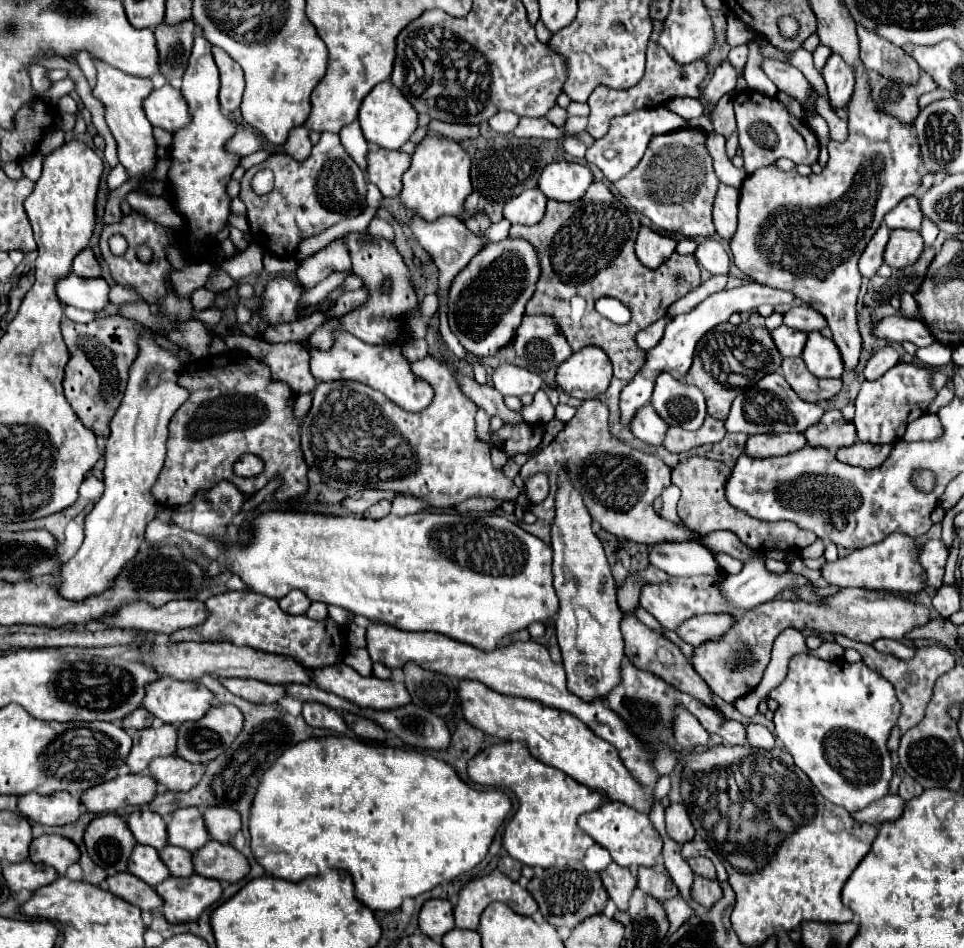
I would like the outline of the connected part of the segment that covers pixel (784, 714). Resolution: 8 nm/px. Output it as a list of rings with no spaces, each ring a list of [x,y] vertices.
[[[805,652],[791,656],[787,678],[777,688],[773,688],[769,696],[779,702],[773,718],[777,736],[797,766],[801,766],[801,770],[829,802],[853,814],[889,794],[893,764],[887,740],[893,726],[897,724],[897,718],[901,716],[901,702],[897,700],[895,688],[891,682],[887,682],[887,678],[871,670],[865,662],[857,662],[857,666],[843,666],[841,662],[827,662]]]

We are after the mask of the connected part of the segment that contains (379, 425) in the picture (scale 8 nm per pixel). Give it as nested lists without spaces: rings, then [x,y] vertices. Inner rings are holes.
[[[433,356],[412,362],[411,369],[417,376],[427,380],[435,392],[435,398],[429,404],[429,408],[417,414],[401,410],[389,398],[359,382],[337,380],[337,382],[317,384],[311,412],[305,416],[305,422],[301,424],[301,448],[309,468],[313,470],[317,468],[321,480],[335,490],[343,490],[343,492],[345,490],[355,492],[365,488],[389,490],[395,494],[413,496],[417,500],[421,498],[421,502],[437,510],[457,508],[457,504],[469,498],[489,496],[501,502],[515,500],[519,496],[519,488],[513,482],[509,482],[501,474],[501,470],[495,470],[491,466],[489,446],[477,442],[475,436],[477,406],[473,404],[473,400],[469,400],[463,394],[455,374],[447,366],[441,366]]]

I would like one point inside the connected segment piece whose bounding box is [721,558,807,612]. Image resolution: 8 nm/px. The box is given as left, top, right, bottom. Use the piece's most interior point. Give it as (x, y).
(753, 585)

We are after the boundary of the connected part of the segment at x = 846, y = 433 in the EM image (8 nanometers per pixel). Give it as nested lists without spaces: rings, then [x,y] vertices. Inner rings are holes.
[[[829,410],[823,414],[821,422],[813,424],[805,430],[805,438],[809,446],[825,446],[831,452],[839,448],[853,446],[857,442],[857,430],[853,422],[847,422],[839,410]]]

